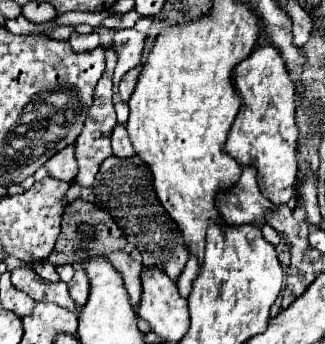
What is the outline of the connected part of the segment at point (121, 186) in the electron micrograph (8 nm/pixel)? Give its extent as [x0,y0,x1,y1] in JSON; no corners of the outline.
[67,154,189,282]

